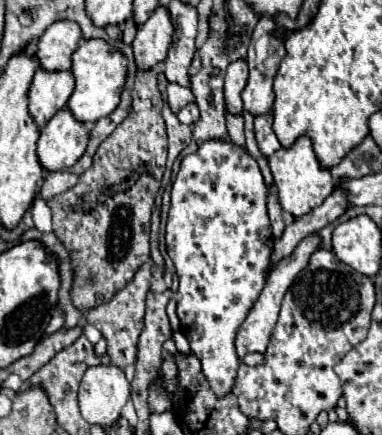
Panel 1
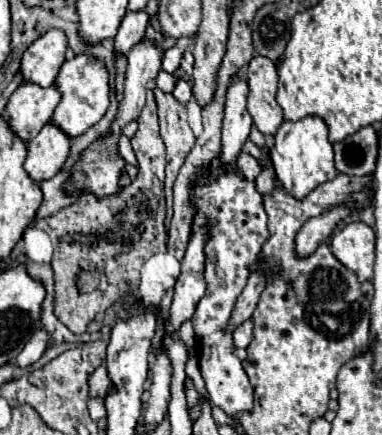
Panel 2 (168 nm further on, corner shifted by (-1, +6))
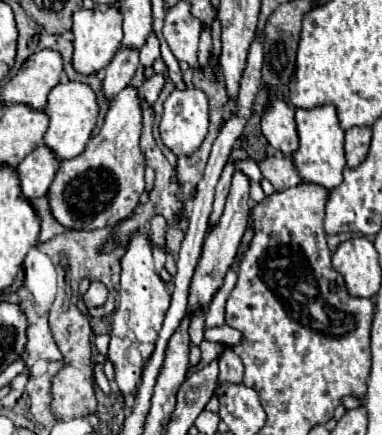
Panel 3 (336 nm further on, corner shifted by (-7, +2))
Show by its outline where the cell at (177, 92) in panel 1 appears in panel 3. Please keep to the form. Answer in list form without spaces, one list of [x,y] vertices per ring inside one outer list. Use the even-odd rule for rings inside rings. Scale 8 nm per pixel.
[[[155,74],[151,80],[145,80],[145,82],[141,84],[141,88],[139,88],[139,94],[143,96],[143,100],[145,100],[147,104],[153,104],[153,102],[157,100],[157,96],[159,96],[159,92],[161,92],[163,84],[165,84],[165,78]]]

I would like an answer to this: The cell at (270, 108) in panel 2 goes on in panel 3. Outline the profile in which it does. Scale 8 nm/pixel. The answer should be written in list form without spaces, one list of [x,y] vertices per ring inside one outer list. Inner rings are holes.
[[[271,100],[261,114],[261,128],[269,144],[291,156],[299,148],[299,134],[295,124],[295,110],[283,100]]]

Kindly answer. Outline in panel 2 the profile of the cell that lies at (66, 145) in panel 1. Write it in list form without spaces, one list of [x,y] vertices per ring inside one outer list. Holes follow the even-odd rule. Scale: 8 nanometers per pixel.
[[[47,122],[41,132],[29,140],[27,150],[29,154],[25,160],[25,170],[29,176],[33,176],[33,180],[41,182],[53,178],[63,168],[71,152],[71,136],[53,122]]]

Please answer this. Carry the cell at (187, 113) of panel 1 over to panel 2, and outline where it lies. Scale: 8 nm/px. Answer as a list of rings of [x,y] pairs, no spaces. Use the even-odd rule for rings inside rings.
[[[179,80],[177,86],[175,86],[175,90],[173,90],[173,96],[179,100],[179,104],[187,104],[191,100],[191,96],[193,96],[191,84],[185,82],[185,80]]]

